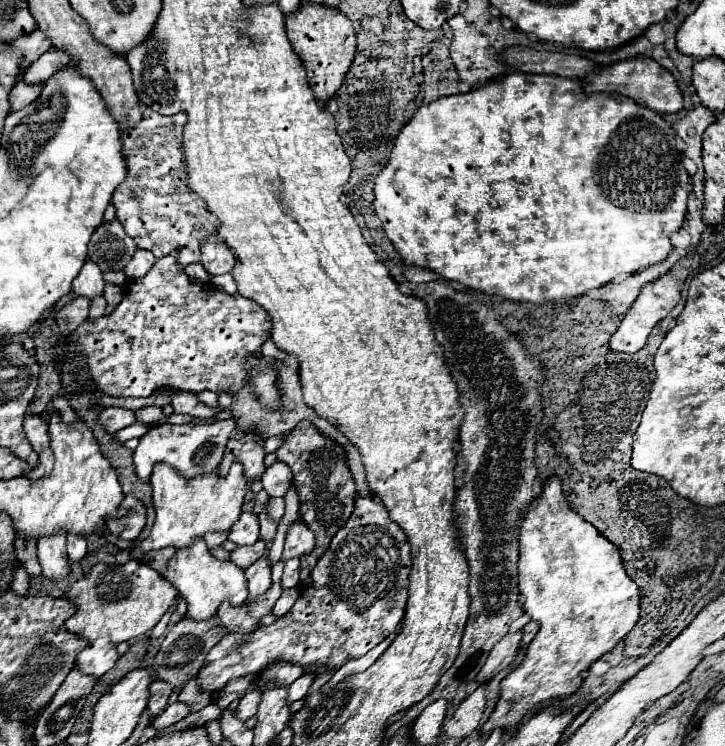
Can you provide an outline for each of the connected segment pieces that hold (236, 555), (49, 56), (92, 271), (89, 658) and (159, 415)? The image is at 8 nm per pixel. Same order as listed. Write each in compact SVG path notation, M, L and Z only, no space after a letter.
M257 540L251 546L239 546L235 552L231 552L231 560L239 566L239 568L247 568L253 562L257 562L261 556L265 554L265 542Z
M55 48L47 50L35 64L31 64L23 72L25 84L45 84L49 78L53 78L59 70L63 70L69 64L69 56L63 52L57 52Z
M87 260L79 272L79 276L73 280L73 292L77 296L85 296L89 300L93 300L95 296L103 296L103 274L99 270L99 266L95 266L91 260Z
M97 638L95 642L87 644L79 656L77 656L77 666L83 674L101 678L107 670L111 670L117 662L119 654L115 646L111 644L109 638Z
M145 406L135 410L135 418L137 422L151 422L151 420L163 420L163 410L159 406Z

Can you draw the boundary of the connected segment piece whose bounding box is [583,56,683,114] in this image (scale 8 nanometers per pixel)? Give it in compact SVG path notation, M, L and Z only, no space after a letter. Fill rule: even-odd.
M633 56L627 60L615 62L613 66L603 68L601 72L595 72L583 80L587 82L587 90L619 92L619 94L625 94L629 98L635 98L635 102L639 102L641 106L647 106L647 108L661 112L661 114L673 114L673 112L679 112L683 108L683 94L679 90L677 80L673 78L673 74L669 70L665 70L663 66L659 66L655 60L645 58L645 56Z

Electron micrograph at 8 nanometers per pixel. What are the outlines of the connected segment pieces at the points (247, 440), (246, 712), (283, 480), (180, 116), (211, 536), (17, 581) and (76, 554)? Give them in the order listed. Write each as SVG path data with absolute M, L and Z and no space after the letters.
M247 432L243 436L229 438L223 462L221 462L217 472L219 472L219 476L225 476L233 462L241 462L245 478L251 480L257 474L259 476L263 474L263 470L265 470L263 458L265 458L265 450L263 450L263 444L261 444L261 436L257 436L253 432Z
M259 690L247 692L247 694L239 700L239 706L237 706L237 718L239 718L239 720L251 718L251 716L257 712L259 700L261 700L261 692L259 692Z
M275 462L271 464L263 478L261 478L261 484L263 484L263 490L271 496L271 498L277 498L277 496L283 496L287 492L287 482L291 482L291 470L287 464L283 462Z
M145 108L143 120L135 128L125 130L121 140L127 178L113 192L113 204L115 216L123 224L125 232L135 240L137 248L153 252L155 258L177 252L177 264L187 266L191 262L199 262L201 242L215 232L215 218L207 214L205 202L195 192L185 190L181 168L183 126L185 112L163 116Z
M209 532L209 534L205 534L205 536L203 536L203 540L205 540L207 548L209 548L209 550L213 550L213 548L221 546L221 544L227 540L227 532Z
M11 568L11 588L17 590L17 594L27 596L27 586L29 586L29 576L23 568Z
M67 538L67 554L69 554L71 562L83 560L83 556L87 554L85 538Z

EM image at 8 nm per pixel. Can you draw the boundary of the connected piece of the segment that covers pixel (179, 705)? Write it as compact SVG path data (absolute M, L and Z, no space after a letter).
M175 702L175 704L171 704L171 706L153 722L153 726L155 726L157 730L163 730L163 728L175 724L177 720L185 718L189 712L191 712L191 706L189 706L189 704L185 704L185 702Z

